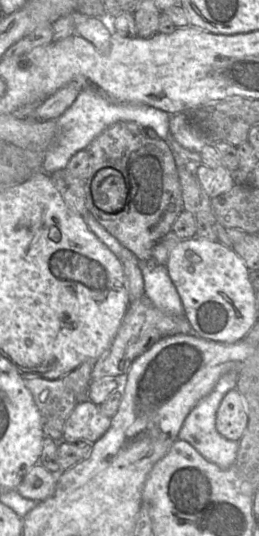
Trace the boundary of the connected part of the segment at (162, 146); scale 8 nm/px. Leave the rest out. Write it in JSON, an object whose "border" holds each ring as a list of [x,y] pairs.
{"border":[[[119,121],[106,128],[88,147],[90,175],[94,175],[103,168],[113,168],[123,175],[128,189],[128,197],[125,206],[121,210],[115,213],[105,213],[99,210],[94,204],[91,189],[85,185],[85,206],[87,210],[123,247],[130,250],[139,262],[146,262],[151,259],[153,246],[169,236],[175,220],[184,210],[174,152],[165,140],[150,138],[146,133],[147,129],[136,122]]]}

